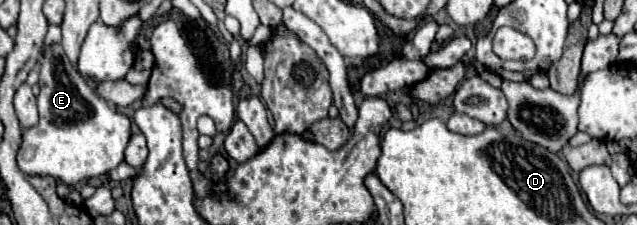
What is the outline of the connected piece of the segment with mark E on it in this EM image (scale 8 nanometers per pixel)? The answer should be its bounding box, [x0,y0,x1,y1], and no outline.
[18,43,130,185]

